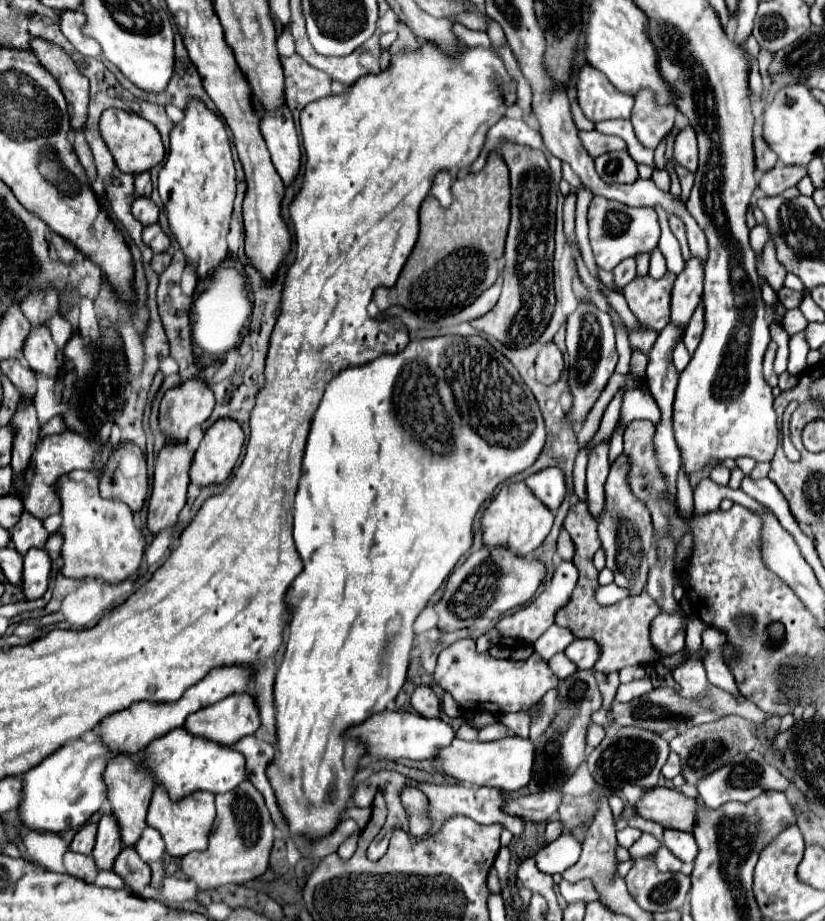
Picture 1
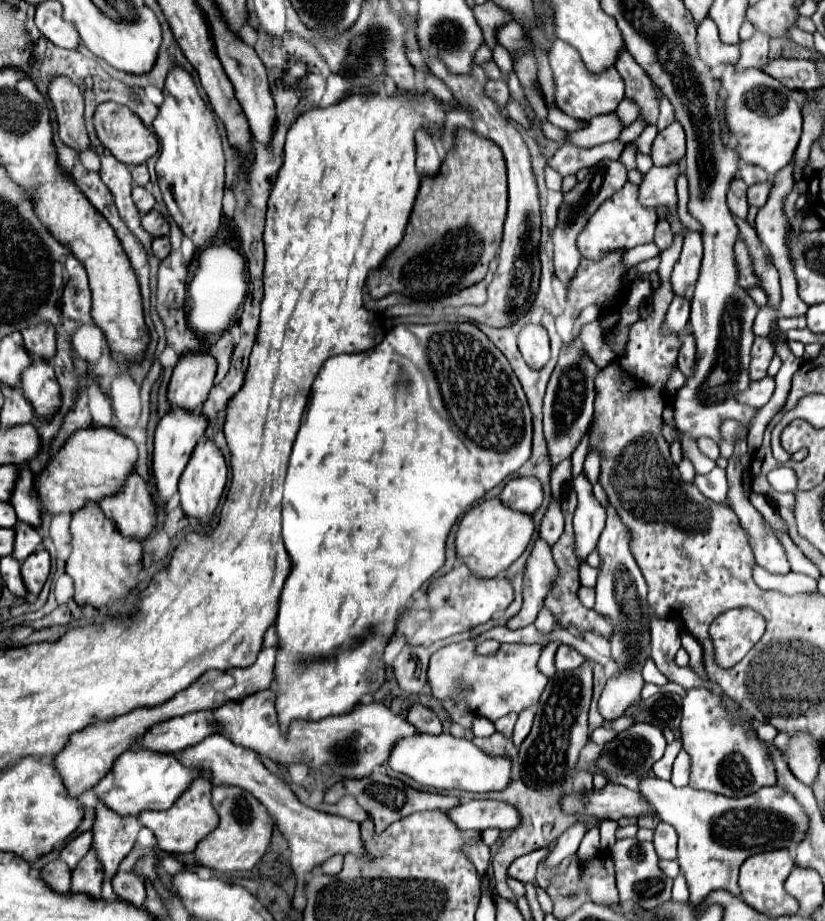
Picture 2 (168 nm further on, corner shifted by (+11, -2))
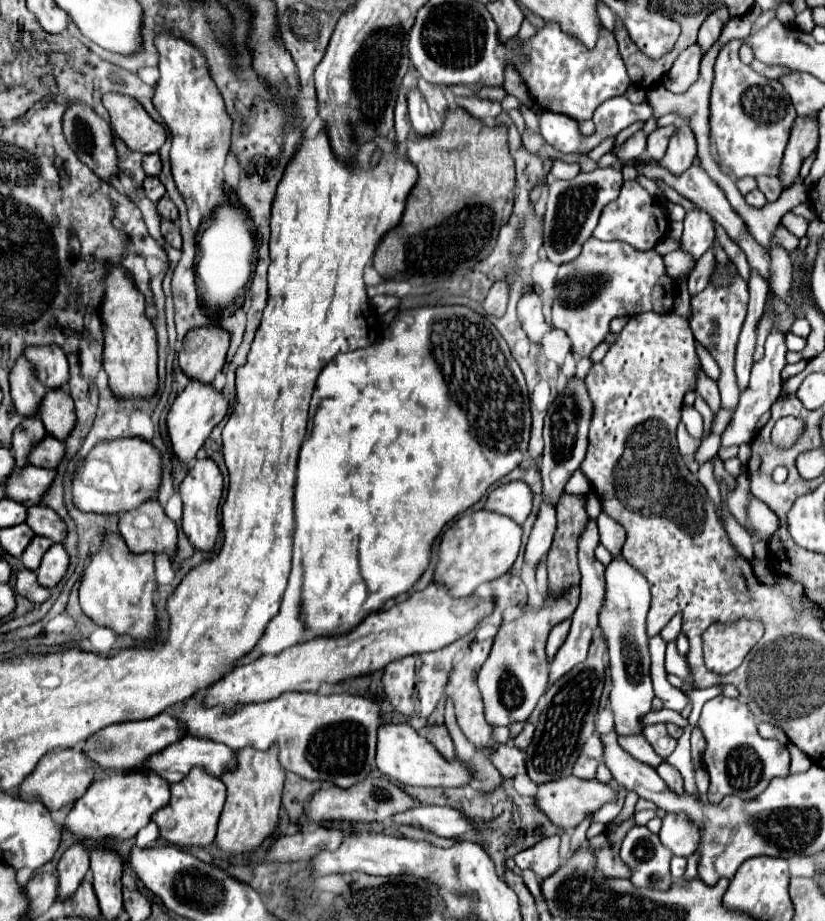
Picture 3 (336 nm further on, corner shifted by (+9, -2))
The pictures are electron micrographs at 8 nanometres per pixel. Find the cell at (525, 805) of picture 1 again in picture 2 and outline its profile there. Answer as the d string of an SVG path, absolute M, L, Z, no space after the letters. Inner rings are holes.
M467 801L457 805L445 815L461 831L485 831L485 829L515 829L519 825L519 811L501 801Z

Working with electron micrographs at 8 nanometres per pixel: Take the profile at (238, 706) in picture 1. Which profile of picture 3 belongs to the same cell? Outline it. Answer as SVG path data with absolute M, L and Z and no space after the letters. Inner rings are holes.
M159 713L157 717L143 719L143 721L127 721L117 723L101 729L93 737L89 737L83 743L83 751L89 755L91 761L99 763L103 769L141 769L145 761L161 753L161 749L167 749L171 743L177 743L181 737L185 737L185 727L181 721L167 713Z

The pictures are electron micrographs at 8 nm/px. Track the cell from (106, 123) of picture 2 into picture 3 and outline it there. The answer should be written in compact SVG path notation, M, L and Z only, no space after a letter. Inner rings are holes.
M123 93L103 95L103 105L111 117L111 129L117 139L121 139L131 151L143 155L157 153L165 143L165 129L155 123L147 111Z

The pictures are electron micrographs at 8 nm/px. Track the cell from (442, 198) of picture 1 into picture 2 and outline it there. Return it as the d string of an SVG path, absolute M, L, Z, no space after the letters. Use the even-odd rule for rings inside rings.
M419 129L415 133L415 141L417 141L417 171L421 175L435 175L441 167L441 159L437 155L435 143L433 143L433 135L427 129Z

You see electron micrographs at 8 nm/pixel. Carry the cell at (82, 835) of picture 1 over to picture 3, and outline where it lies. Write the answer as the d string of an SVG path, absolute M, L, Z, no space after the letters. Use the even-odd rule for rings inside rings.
M83 843L71 845L57 865L59 875L59 901L69 897L69 893L75 893L77 885L83 881L83 877L89 871L89 851Z

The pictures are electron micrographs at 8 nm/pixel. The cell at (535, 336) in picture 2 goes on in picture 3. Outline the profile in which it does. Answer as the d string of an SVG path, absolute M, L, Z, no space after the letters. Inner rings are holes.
M527 291L521 301L519 301L519 321L523 331L527 333L529 341L539 343L541 337L551 331L551 325L545 321L543 313L541 313L541 299L535 295L535 291Z

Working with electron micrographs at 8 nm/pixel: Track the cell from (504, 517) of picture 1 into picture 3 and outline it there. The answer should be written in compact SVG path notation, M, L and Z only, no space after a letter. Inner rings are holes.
M487 509L465 513L441 537L435 581L441 579L457 597L471 595L481 583L493 581L511 569L521 549L521 537L523 529L505 515Z

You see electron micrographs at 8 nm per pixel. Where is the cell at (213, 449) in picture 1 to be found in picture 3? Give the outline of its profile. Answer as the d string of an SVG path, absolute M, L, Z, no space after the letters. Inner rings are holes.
M209 457L197 459L193 463L193 467L187 471L187 475L179 487L179 495L183 499L181 527L183 527L185 535L189 537L191 545L201 551L211 551L217 541L217 535L219 535L217 511L219 511L219 503L221 503L221 493L223 493L223 475L221 475L219 467L215 465L215 461Z

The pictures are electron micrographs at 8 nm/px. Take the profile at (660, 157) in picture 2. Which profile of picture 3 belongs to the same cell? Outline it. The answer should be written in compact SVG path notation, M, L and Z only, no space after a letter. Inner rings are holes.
M667 125L667 127L655 129L655 131L647 137L647 157L653 157L655 161L661 161L661 157L663 157L665 151L667 151L669 139L671 139L671 135L673 135L675 131L677 131L675 125Z

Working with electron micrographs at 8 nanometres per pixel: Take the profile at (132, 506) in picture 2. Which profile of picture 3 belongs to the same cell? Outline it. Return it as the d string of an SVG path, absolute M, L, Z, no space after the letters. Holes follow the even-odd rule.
M149 499L149 501L143 501L137 509L133 511L125 511L119 515L119 533L121 537L125 539L127 547L135 553L145 553L145 551L151 551L151 553L167 553L167 555L173 555L175 547L177 547L177 527L175 523L165 515L163 507L159 505L157 499Z

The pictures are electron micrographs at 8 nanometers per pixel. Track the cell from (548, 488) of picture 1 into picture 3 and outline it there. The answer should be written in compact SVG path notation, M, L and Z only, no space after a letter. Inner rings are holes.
M509 481L491 491L485 509L501 513L523 525L533 507L533 491L525 481Z

